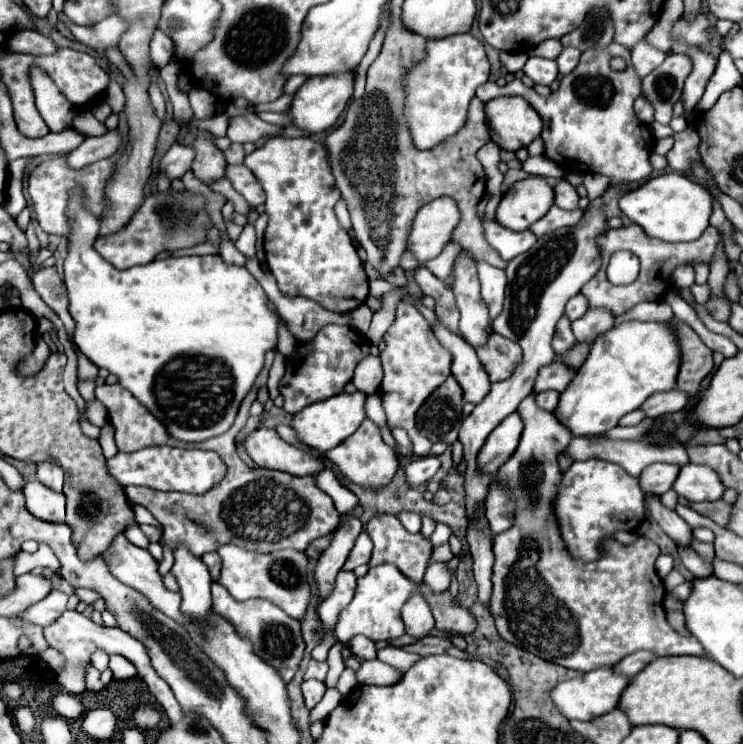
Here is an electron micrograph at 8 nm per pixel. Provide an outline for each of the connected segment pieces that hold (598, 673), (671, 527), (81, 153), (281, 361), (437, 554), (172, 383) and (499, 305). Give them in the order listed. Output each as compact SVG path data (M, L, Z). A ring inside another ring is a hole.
M599 667L599 669L585 673L579 679L569 679L569 681L555 685L555 689L551 691L551 701L555 701L555 709L559 709L563 713L563 717L589 721L593 717L613 711L617 707L621 691L627 687L627 683L629 683L629 677L615 675L611 671L611 667Z
M649 495L649 497L651 497L649 511L651 511L653 521L657 521L661 525L661 529L675 541L677 547L683 547L683 549L691 547L691 541L693 541L691 527L675 511L665 509L657 495Z
M119 129L107 131L103 137L85 137L85 141L77 149L73 149L73 153L69 153L67 163L73 169L79 169L89 163L115 155L121 147L123 147L123 137Z
M273 349L275 353L275 359L273 359L273 365L269 369L269 379L267 379L267 387L269 387L269 395L271 399L275 399L279 395L277 391L277 385L285 373L285 357L279 353L279 349Z
M449 543L443 544L433 550L429 565L434 562L446 562L453 558Z
M77 191L71 193L71 205L69 205L67 213L71 217L73 231L69 235L69 255L65 259L65 287L67 287L67 295L69 295L69 313L75 319L73 341L77 343L79 351L83 351L83 355L87 359L91 359L93 365L97 365L99 369L107 369L111 375L115 375L119 379L119 385L123 385L127 391L131 391L167 427L171 437L181 439L181 441L189 441L189 443L199 443L199 441L205 441L205 439L211 439L215 435L225 433L233 425L243 397L249 393L253 381L257 379L259 371L263 369L265 353L277 345L279 317L267 309L267 295L261 289L261 285L257 283L257 279L245 267L233 267L233 265L223 263L221 255L169 257L169 259L161 259L161 261L157 259L157 261L143 265L143 267L131 267L127 271L119 271L113 265L107 265L107 261L103 257L99 257L99 253L93 249L93 241L99 235L99 219L83 209L83 205L79 203Z
M483 261L477 263L477 269L479 269L479 281L481 281L481 297L489 307L491 321L495 321L495 317L503 309L503 293L507 285L505 271L491 267L489 263L483 263Z

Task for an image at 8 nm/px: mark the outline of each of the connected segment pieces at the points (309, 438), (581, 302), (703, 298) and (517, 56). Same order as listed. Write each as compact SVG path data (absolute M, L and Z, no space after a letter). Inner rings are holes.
M363 391L339 393L335 397L317 401L313 405L309 405L307 409L301 409L297 415L293 415L291 427L297 431L297 437L301 439L301 443L305 443L321 453L327 453L329 449L333 449L335 445L339 445L351 433L357 431L357 427L365 419L365 401L367 401L367 393L363 393Z
M579 293L579 295L575 295L575 297L571 297L571 299L567 301L565 315L569 317L569 321L575 321L575 319L583 317L583 313L585 313L587 309L589 309L589 305L587 305L587 297L583 297L583 295Z
M695 283L690 287L690 291L695 301L699 304L705 304L709 300L711 294L708 284L699 285Z
M499 53L499 61L509 73L515 73L515 71L523 69L527 55L525 53Z

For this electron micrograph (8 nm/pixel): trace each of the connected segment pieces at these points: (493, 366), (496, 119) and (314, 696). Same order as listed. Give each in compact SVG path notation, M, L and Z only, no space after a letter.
M491 333L487 339L487 345L481 345L477 349L477 357L485 365L491 381L503 381L511 377L511 373L519 365L523 351L519 343L499 333Z
M497 97L485 103L491 141L501 149L527 147L541 133L541 117L521 97Z
M309 679L309 681L303 681L303 685L301 685L301 691L303 691L303 699L305 699L305 707L307 709L313 709L319 701L321 701L321 697L323 697L323 693L325 693L325 683L323 681L315 681L315 679Z

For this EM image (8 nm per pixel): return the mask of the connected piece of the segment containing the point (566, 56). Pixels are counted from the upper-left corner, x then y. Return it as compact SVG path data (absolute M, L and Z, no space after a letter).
M565 47L565 49L561 51L561 55L555 59L555 61L557 61L557 67L559 67L559 73L561 73L561 75L571 73L571 71L577 67L579 57L581 57L581 51L579 51L579 49L575 49L575 47Z

